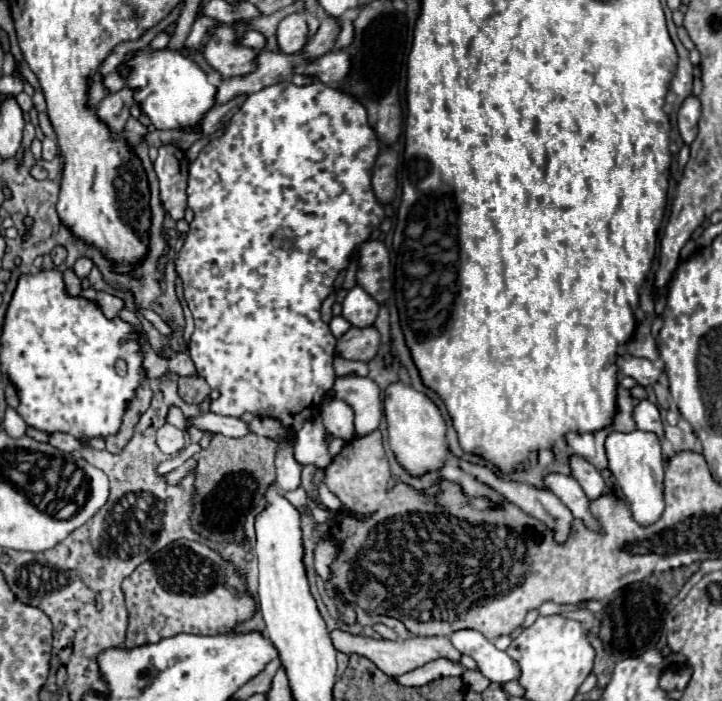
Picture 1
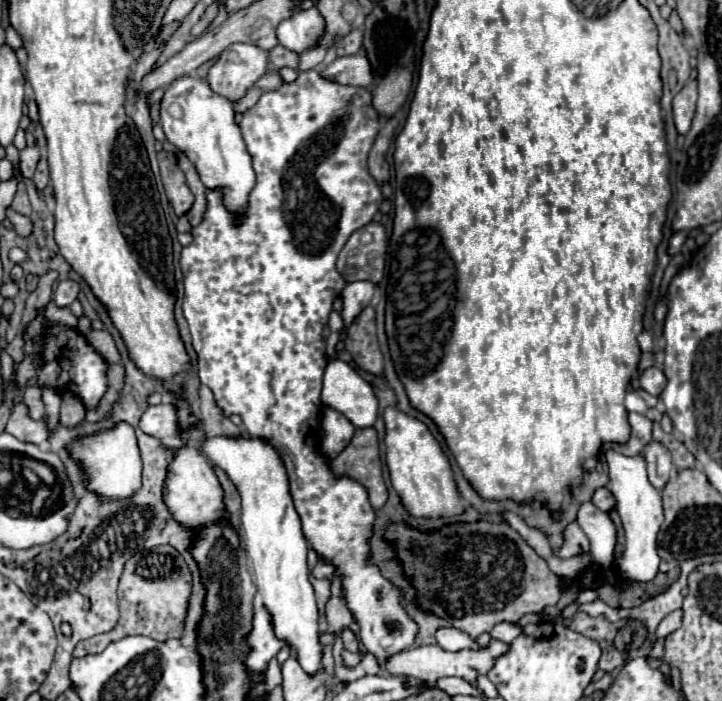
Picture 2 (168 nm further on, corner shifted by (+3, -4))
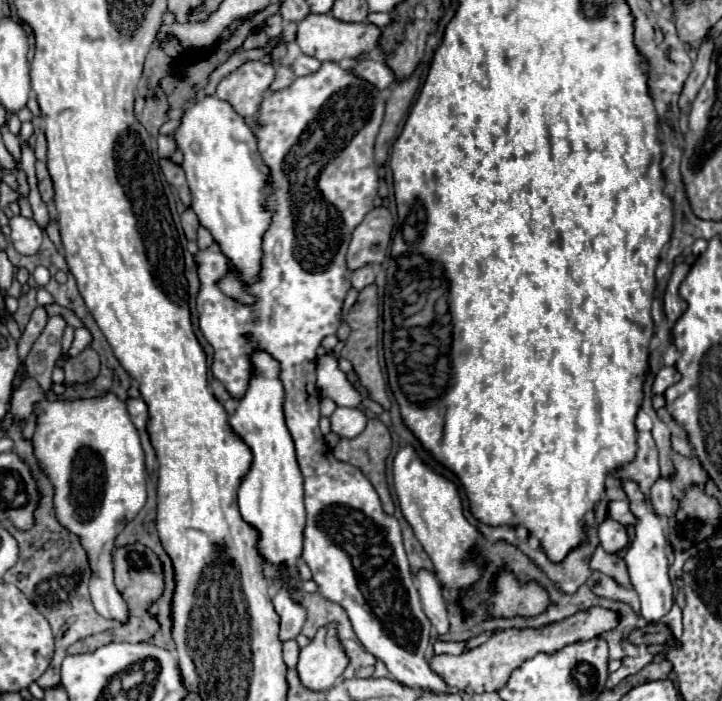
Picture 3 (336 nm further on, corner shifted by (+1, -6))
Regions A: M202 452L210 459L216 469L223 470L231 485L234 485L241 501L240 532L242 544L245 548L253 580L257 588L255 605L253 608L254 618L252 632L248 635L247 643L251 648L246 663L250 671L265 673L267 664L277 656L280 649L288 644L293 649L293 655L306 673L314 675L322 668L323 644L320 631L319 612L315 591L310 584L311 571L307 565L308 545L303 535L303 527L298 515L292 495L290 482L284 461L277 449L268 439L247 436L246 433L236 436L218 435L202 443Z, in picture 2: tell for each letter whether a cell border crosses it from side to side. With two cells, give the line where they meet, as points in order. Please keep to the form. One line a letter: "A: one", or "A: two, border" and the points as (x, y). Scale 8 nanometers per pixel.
A: two, border (257, 595), (260, 597), (263, 606), (271, 618), (273, 631), (287, 643)

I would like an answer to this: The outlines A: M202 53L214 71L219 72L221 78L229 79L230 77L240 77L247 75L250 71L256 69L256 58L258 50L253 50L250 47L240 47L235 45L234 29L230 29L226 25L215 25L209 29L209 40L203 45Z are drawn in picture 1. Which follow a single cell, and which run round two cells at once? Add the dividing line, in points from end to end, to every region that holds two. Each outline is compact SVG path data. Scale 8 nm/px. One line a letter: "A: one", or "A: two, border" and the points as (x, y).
A: one

